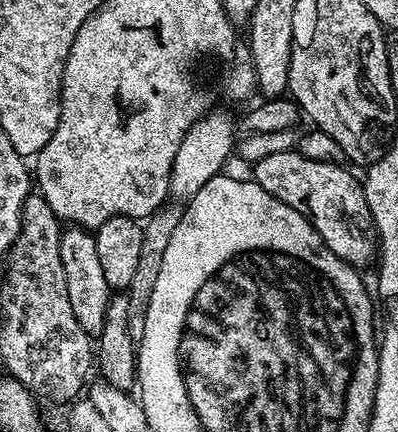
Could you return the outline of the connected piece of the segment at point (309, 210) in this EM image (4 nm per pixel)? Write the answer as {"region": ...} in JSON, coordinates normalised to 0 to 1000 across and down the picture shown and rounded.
{"region":[[[746,347],[676,356],[636,384],[636,414],[686,458],[736,477],[807,542],[817,569],[847,588],[869,611],[894,625],[912,625],[922,609],[945,600],[952,579],[952,535],[942,528],[942,507],[917,468],[905,410],[869,398],[862,380],[786,375]]]}

